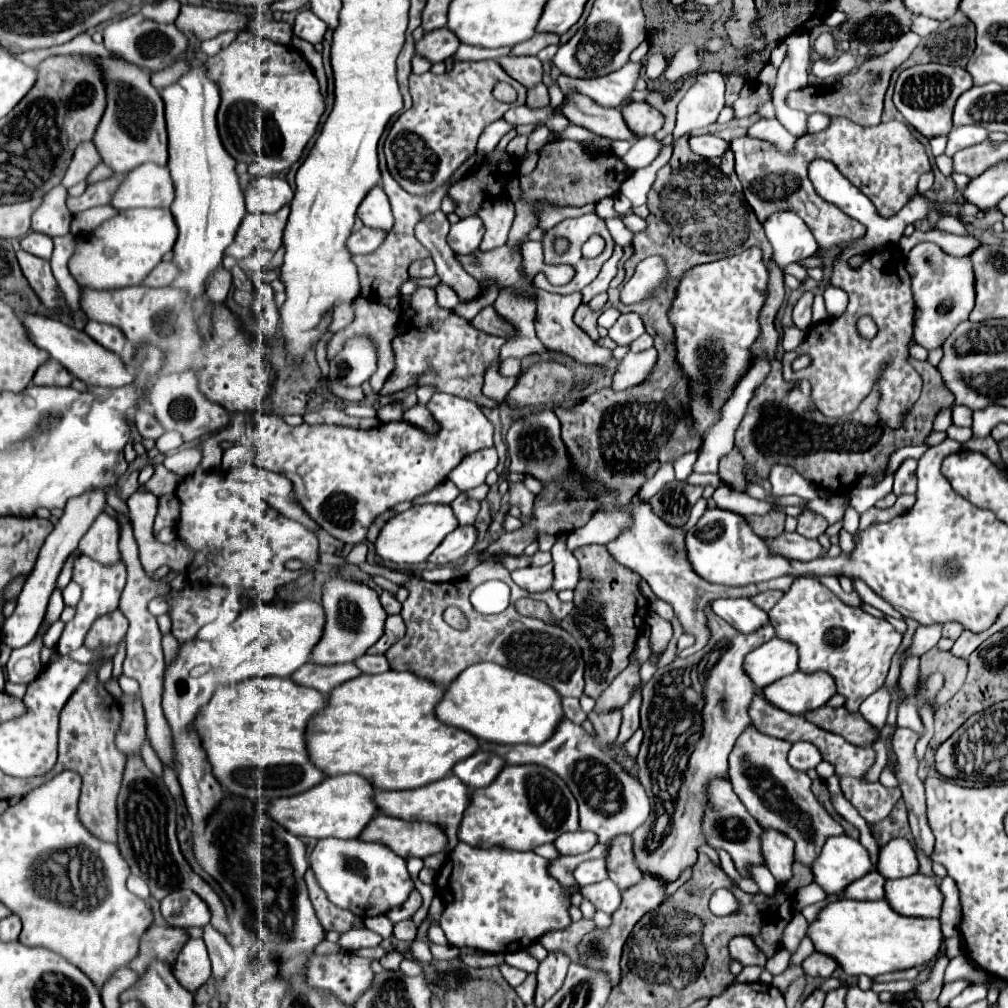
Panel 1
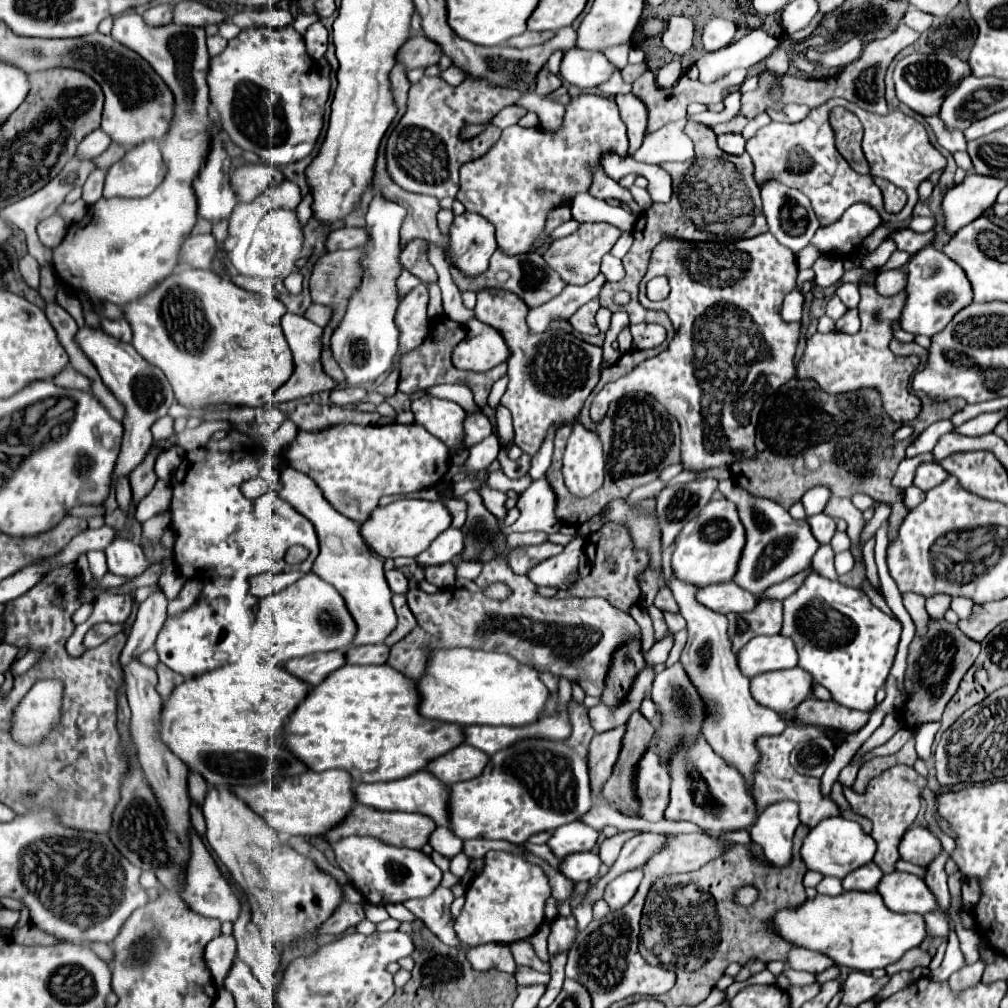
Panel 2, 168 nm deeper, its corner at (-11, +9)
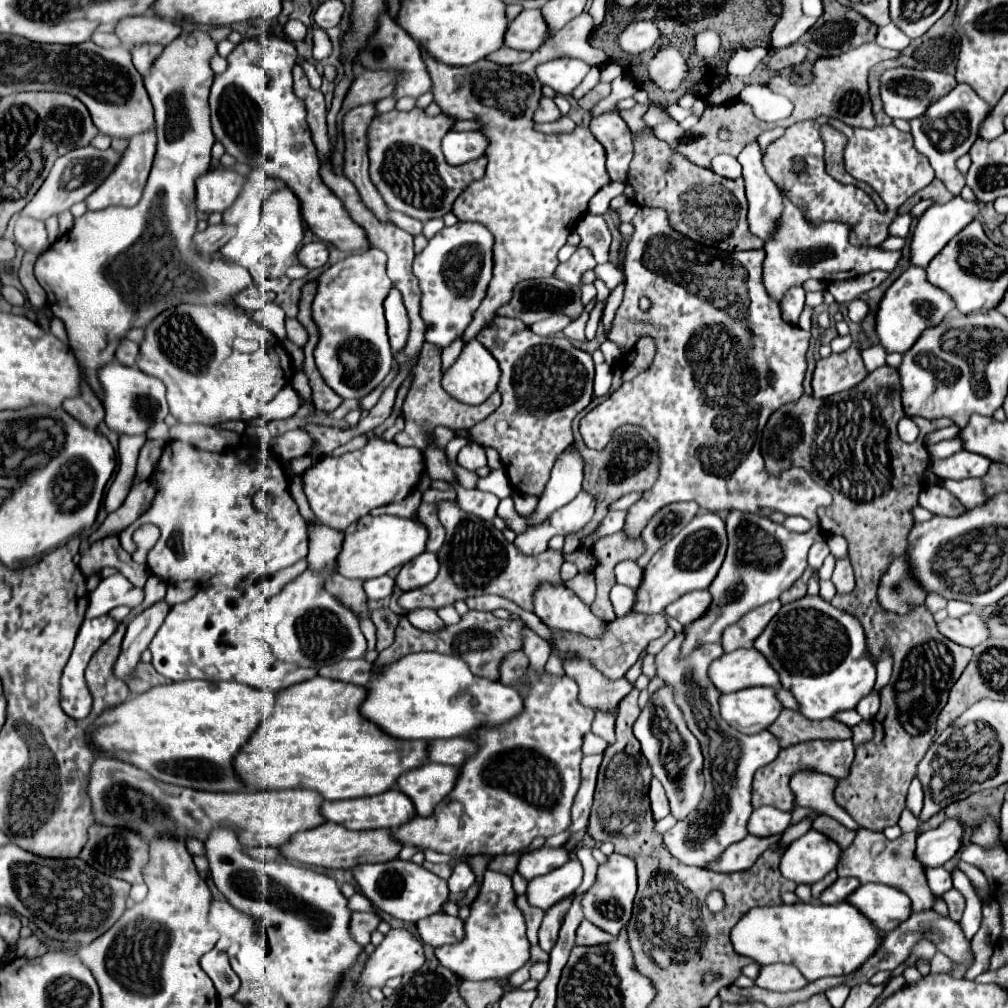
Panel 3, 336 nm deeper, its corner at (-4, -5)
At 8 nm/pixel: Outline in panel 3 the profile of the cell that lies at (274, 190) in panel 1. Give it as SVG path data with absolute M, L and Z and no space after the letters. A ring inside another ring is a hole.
M210 169L196 179L196 207L204 213L224 213L244 189L244 175L232 169Z

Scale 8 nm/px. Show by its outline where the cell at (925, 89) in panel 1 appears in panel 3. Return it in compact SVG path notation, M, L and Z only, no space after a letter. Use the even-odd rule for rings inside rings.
M896 67L896 69L888 69L880 77L880 97L884 101L886 115L890 115L892 119L906 119L906 121L924 115L924 111L936 99L942 99L944 95L948 95L948 91L952 91L952 87L956 87L954 75L948 75L944 71L936 71L936 69Z

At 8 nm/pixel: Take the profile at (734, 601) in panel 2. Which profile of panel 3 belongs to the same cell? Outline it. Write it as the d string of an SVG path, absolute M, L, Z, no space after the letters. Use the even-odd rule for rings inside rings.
M692 591L676 599L672 605L668 605L666 613L678 619L686 627L688 623L694 623L696 619L700 619L704 611L708 611L708 603L712 603L710 591Z

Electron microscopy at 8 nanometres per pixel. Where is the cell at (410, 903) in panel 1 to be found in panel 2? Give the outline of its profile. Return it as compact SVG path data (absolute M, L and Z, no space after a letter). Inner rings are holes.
M439 887L431 897L413 901L413 913L419 917L445 945L459 945L459 939L453 931L453 915L451 915L451 903L453 903L451 889Z

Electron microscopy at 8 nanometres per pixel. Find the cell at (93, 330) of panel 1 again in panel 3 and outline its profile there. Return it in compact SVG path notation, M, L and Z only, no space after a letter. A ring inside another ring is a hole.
M122 339L118 349L116 349L116 361L132 367L136 363L136 355L138 355L138 345L130 339Z

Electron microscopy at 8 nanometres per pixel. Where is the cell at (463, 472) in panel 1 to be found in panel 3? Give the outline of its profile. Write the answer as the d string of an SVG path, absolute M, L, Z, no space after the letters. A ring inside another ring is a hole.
M470 443L470 445L466 445L466 447L458 453L456 461L458 461L460 467L464 467L464 469L468 469L468 471L476 471L476 469L480 469L480 467L486 467L486 453L484 453L484 449L482 449L480 445Z

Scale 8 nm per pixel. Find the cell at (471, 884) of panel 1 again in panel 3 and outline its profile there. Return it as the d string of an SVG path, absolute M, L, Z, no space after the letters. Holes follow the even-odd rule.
M486 871L484 873L484 881L480 887L478 897L474 899L474 903L470 905L470 917L464 921L464 939L452 945L444 945L438 947L436 951L438 961L448 967L450 971L454 971L456 975L460 975L462 979L468 981L482 981L482 979L502 979L500 985L506 985L506 977L510 973L514 973L516 969L520 969L528 957L530 957L530 941L526 939L526 923L524 923L524 913L516 907L516 891L512 889L512 879L504 873L496 873L496 871Z

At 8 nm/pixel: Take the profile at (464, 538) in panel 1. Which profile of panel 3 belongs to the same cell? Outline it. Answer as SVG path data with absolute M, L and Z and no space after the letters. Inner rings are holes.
M422 553L418 555L418 559L412 559L408 561L398 577L396 577L396 585L402 589L402 591L412 591L416 587L424 587L428 585L432 579L436 579L436 571L440 569L440 563L438 563L438 555L436 553Z

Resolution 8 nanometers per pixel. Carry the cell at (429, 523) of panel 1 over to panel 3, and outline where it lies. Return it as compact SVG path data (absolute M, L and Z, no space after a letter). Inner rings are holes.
M366 515L358 523L350 525L344 531L344 535L346 537L342 543L342 551L338 555L336 571L348 579L360 579L360 581L382 577L390 569L406 565L408 561L422 555L428 543L428 529L422 523L396 515L380 515L380 517Z

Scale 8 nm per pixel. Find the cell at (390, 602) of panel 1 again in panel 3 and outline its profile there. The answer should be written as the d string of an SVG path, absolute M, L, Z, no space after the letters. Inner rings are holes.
M388 575L384 577L376 577L376 579L368 579L364 583L364 591L370 599L384 599L384 597L390 597L392 595L392 589L394 589L394 579L390 579Z

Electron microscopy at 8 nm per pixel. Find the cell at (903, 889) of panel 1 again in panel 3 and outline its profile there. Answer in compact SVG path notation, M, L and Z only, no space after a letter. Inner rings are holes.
M860 885L846 901L858 907L884 933L894 931L912 913L908 895L888 885Z

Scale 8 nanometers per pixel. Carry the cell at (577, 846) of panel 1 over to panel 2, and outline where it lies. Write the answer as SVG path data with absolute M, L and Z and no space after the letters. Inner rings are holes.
M575 821L571 825L563 825L563 827L555 829L551 839L547 841L547 845L553 851L553 855L561 859L571 853L591 851L593 845L597 843L597 837L599 837L599 833L595 829L583 825L581 821Z

